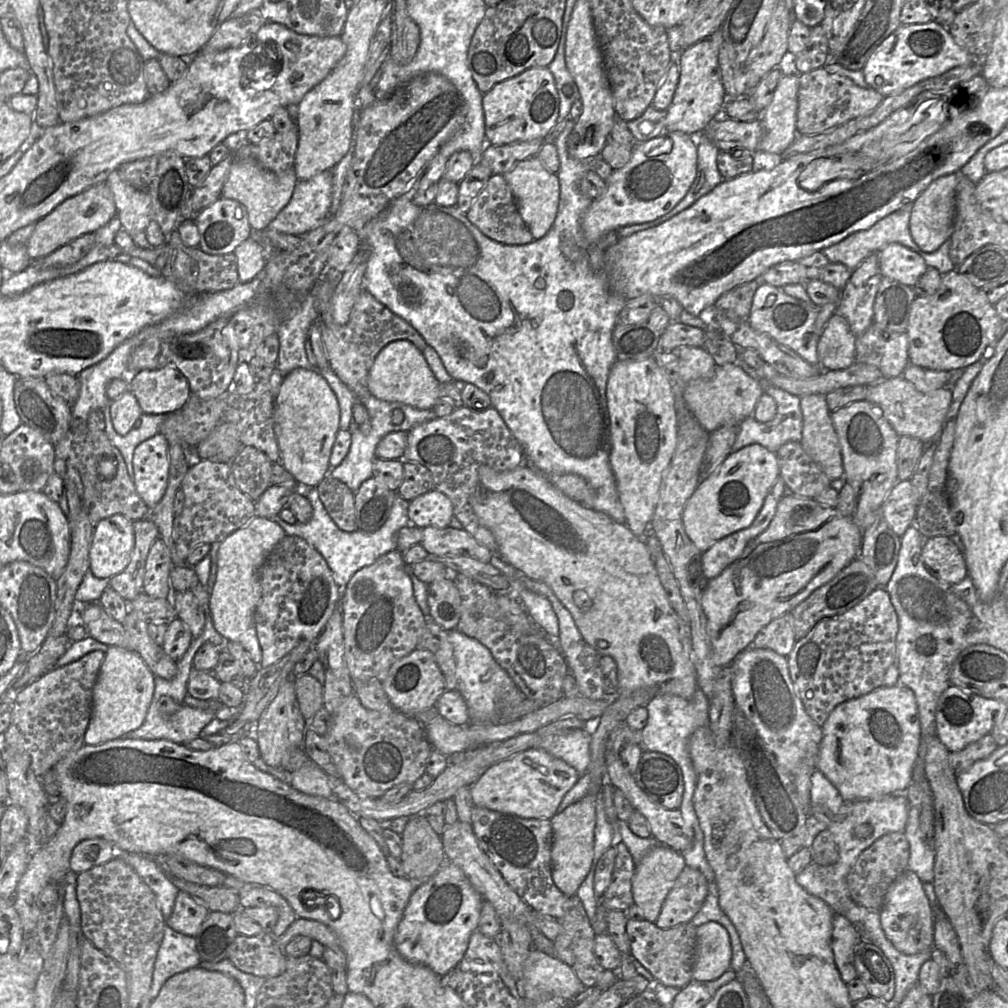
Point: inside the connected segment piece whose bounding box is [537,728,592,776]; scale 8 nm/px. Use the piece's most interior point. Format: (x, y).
(573, 748)

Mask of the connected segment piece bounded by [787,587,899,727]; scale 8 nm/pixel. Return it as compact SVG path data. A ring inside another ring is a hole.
M877 587L865 599L845 613L821 619L811 631L796 641L787 656L791 680L807 714L820 727L840 703L867 694L883 686L887 668L896 663L896 637L899 619L885 587Z

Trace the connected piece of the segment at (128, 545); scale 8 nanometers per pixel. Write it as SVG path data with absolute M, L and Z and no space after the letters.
M121 514L102 519L93 531L89 570L100 579L111 579L130 563L135 543L133 521Z

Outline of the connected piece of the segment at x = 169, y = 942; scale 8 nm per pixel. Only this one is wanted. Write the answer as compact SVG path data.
M165 926L163 939L154 963L149 991L151 1001L157 997L163 984L170 977L199 967L200 961L195 937L179 933Z

